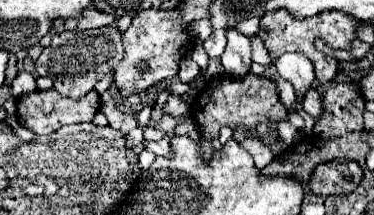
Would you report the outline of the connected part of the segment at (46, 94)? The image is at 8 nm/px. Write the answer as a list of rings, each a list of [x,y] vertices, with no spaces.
[[[54,89],[36,91],[18,99],[18,121],[22,127],[48,135],[58,131],[62,125],[92,121],[100,107],[100,97],[90,91],[86,97],[74,101],[58,95]]]

